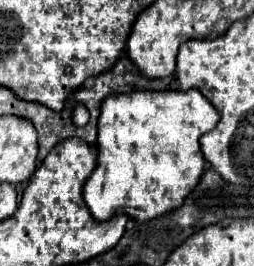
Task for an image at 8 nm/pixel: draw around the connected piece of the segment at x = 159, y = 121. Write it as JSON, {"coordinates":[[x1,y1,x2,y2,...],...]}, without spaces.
{"coordinates":[[132,92,106,98,98,120,98,166,84,184,84,200,94,220,102,222,116,214,126,214,138,222,158,218,176,210,186,194,198,186,206,160,200,152,200,136,218,124,218,110,198,92]]}

